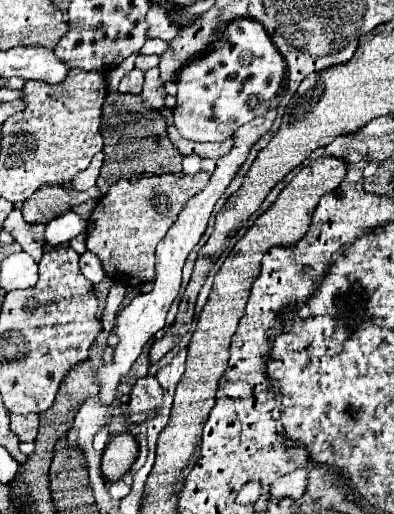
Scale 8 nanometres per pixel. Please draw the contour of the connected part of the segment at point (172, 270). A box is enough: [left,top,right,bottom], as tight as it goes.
[98,95,278,403]

